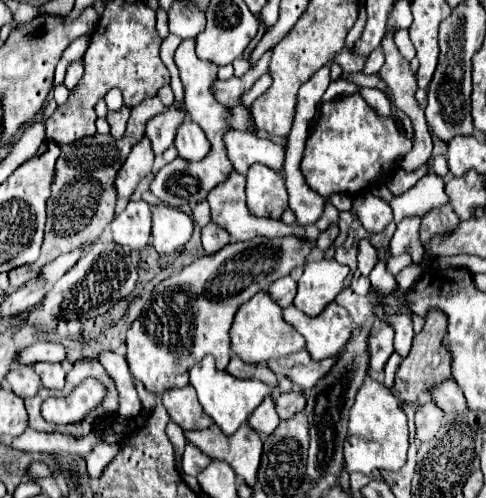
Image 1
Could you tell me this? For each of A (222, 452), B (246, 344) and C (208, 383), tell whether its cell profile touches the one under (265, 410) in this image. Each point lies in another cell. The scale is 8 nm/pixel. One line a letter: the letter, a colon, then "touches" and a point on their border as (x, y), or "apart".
A: touches (254, 429)
B: apart
C: touches (257, 407)

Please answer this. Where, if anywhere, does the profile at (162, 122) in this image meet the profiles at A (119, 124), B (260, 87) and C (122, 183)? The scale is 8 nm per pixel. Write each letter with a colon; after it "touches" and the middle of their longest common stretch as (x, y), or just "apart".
A: apart
B: apart
C: touches (151, 143)

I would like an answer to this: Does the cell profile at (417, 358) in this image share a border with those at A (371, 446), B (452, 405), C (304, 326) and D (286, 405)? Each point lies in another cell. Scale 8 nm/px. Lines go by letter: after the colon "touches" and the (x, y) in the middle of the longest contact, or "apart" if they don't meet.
A: touches (397, 397)
B: touches (438, 386)
C: apart
D: apart

